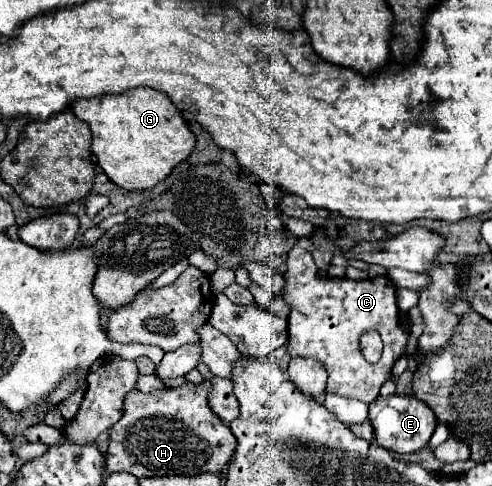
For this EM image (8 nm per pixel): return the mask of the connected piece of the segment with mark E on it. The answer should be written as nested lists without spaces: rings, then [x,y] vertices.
[[[390,395],[386,399],[376,399],[370,403],[370,423],[374,427],[374,435],[380,447],[406,455],[416,453],[430,441],[434,429],[436,429],[436,417],[432,409],[426,403],[420,403],[416,397],[402,397],[402,395]]]

